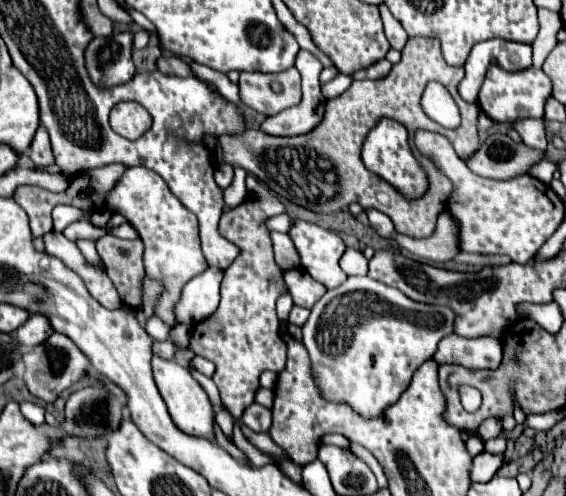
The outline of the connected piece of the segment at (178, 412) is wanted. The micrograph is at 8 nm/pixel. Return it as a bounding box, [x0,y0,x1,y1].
[153,357,215,441]

